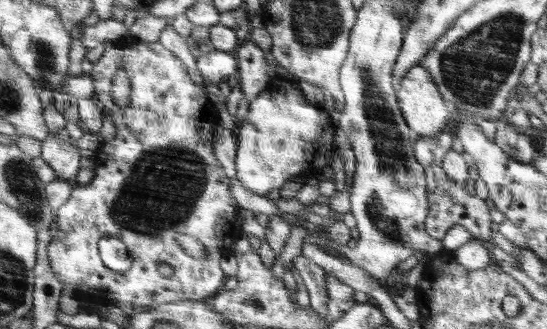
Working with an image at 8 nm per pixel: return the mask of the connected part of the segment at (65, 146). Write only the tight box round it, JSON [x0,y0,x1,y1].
[41,136,80,180]

